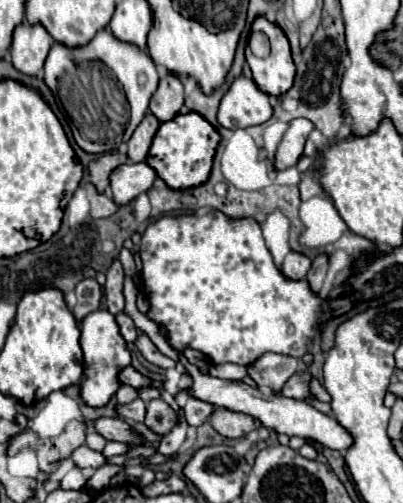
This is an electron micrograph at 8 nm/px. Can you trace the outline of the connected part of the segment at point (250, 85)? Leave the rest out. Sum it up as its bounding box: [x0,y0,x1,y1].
[220,77,270,129]

